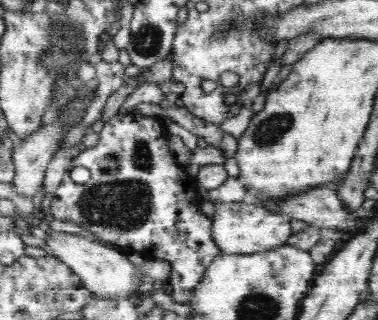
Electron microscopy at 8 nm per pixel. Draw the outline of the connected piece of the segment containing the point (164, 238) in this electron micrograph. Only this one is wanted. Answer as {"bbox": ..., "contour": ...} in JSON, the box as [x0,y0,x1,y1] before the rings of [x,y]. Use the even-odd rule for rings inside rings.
{"bbox":[50,113,220,304],"contour":[[[139,113],[116,114],[104,124],[99,135],[98,143],[82,150],[65,170],[63,182],[53,196],[50,217],[78,225],[109,246],[119,248],[126,255],[139,252],[145,259],[168,261],[171,264],[169,283],[172,286],[173,300],[176,303],[188,304],[206,269],[220,254],[220,249],[212,239],[213,221],[200,211],[202,199],[198,182],[177,162],[176,155],[170,150],[163,123],[158,118],[145,117]],[[104,158],[114,158],[118,163],[118,174],[113,176],[102,169]],[[78,166],[88,169],[91,173],[86,184],[76,184],[70,178],[70,171]]]}

